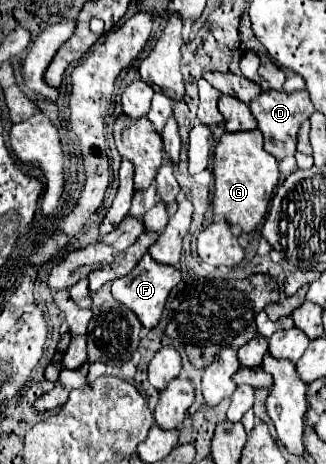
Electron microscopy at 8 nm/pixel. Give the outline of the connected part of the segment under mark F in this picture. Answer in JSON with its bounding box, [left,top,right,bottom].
[113,253,181,329]

